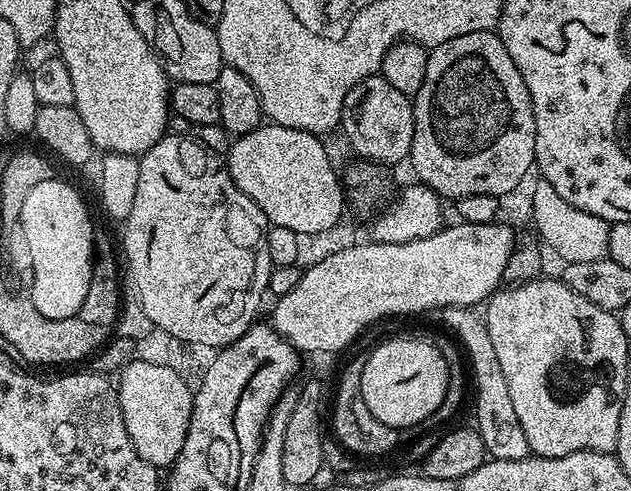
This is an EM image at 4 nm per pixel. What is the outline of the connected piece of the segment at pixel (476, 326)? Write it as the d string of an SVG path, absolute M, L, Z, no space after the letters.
M447 306L441 312L444 324L452 330L450 333L457 339L469 363L469 382L473 390L475 386L474 429L479 431L491 458L521 460L532 457L529 439L521 429L521 420L517 420L517 411L513 408L513 399L509 396L509 384L505 381L505 375L501 373L501 363L498 362L493 344L489 340L487 323L475 313L470 306Z

